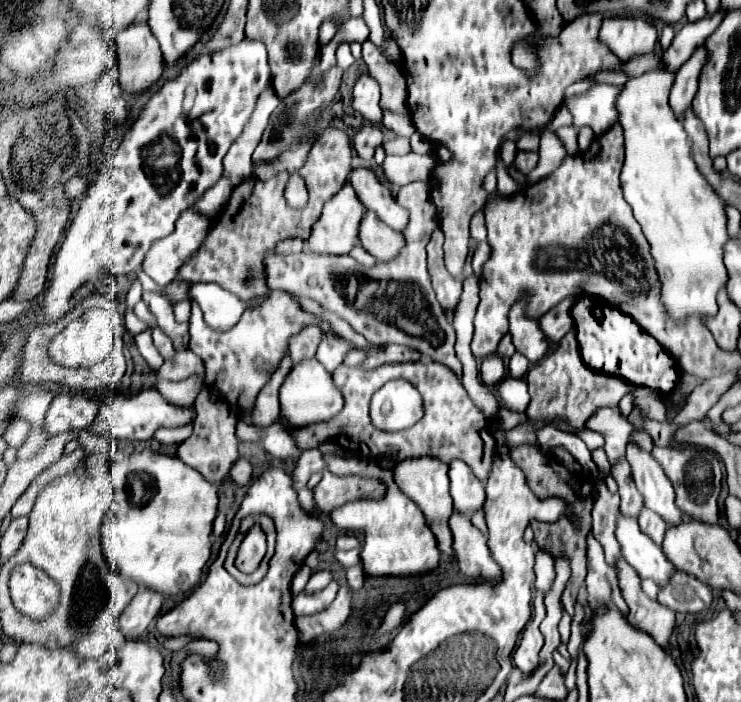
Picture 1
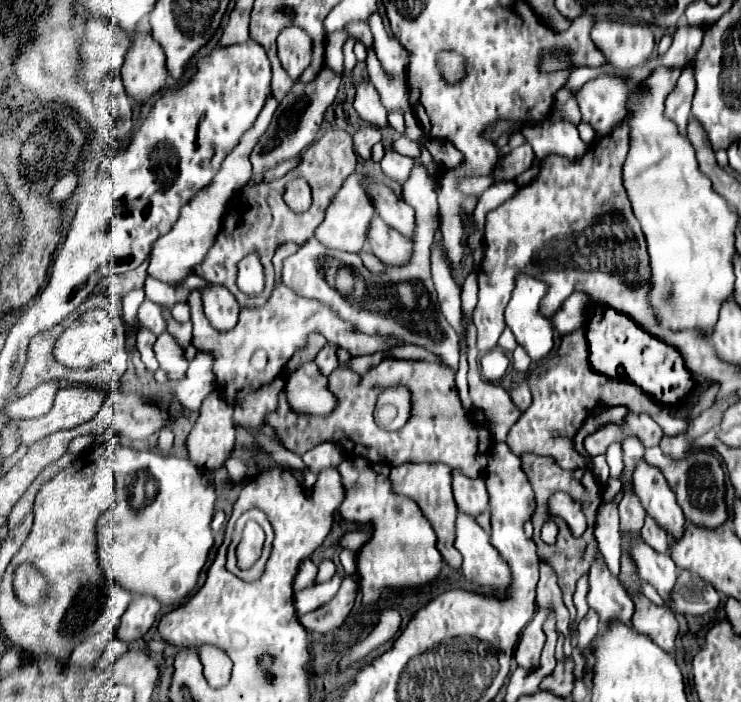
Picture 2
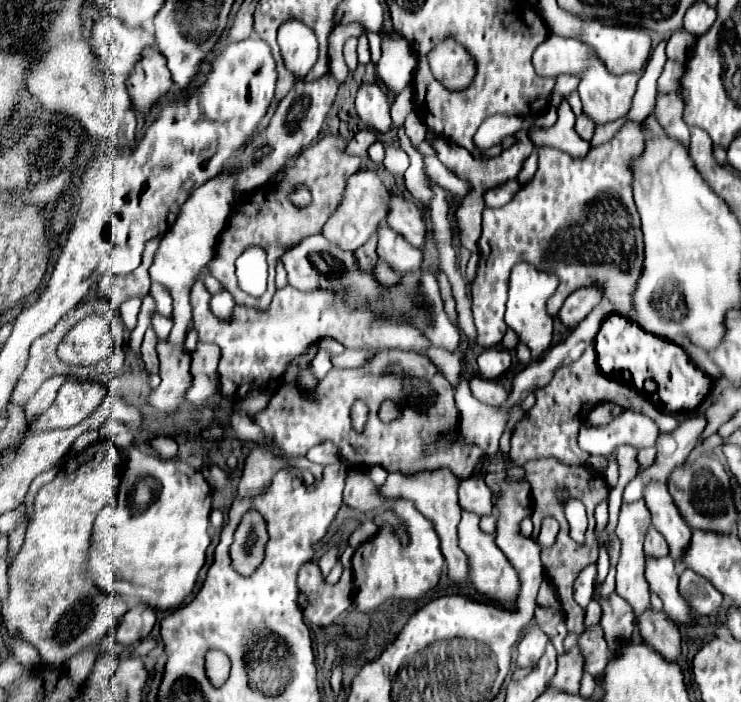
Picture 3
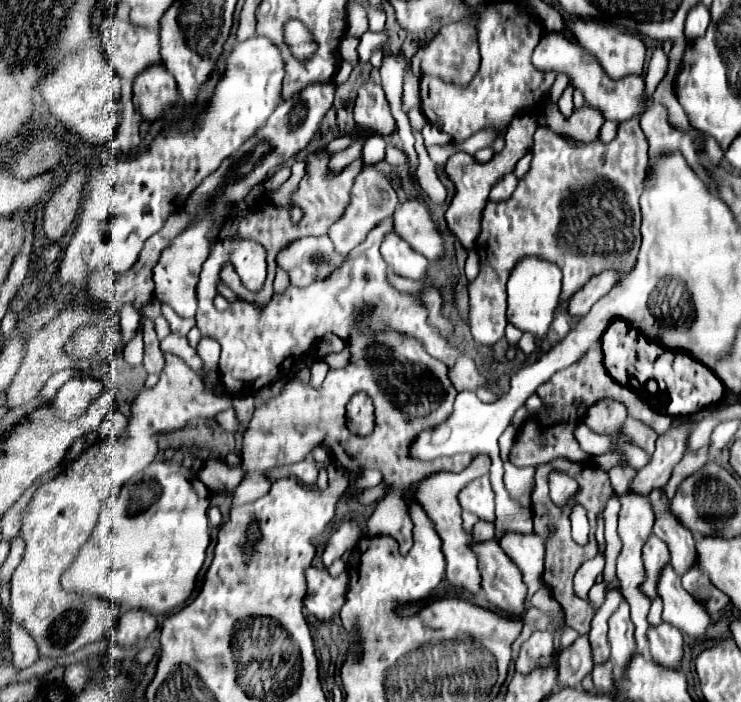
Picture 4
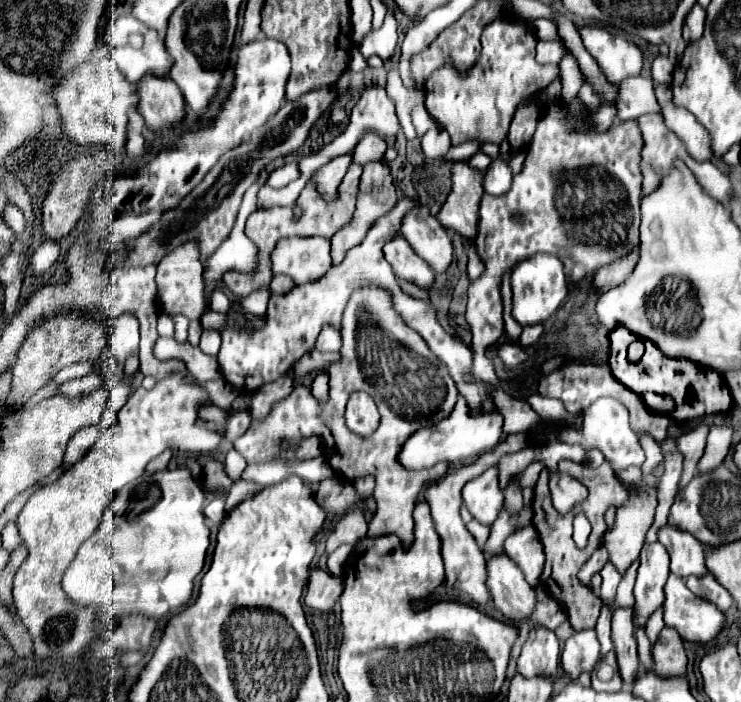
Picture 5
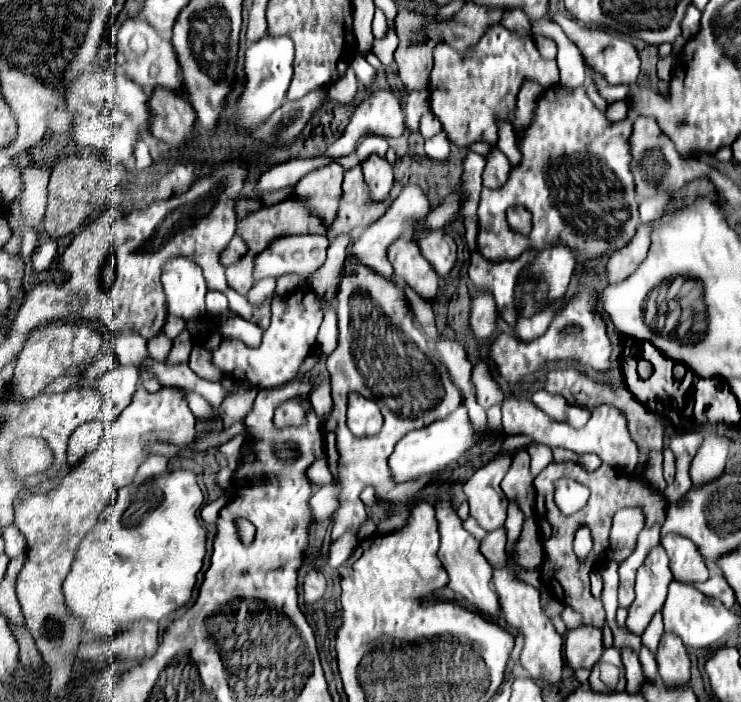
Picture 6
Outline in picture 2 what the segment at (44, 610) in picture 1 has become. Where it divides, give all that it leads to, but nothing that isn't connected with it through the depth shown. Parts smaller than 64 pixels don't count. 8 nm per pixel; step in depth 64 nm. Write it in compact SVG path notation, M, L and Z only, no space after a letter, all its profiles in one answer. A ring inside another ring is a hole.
M22 564L18 566L14 576L14 590L24 604L38 604L48 594L48 582L36 568L32 568L30 564Z

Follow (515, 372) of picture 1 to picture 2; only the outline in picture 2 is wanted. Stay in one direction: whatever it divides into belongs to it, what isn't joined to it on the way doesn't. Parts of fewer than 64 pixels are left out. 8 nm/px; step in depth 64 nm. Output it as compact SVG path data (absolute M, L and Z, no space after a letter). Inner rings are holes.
M518 346L518 348L514 350L512 360L514 360L514 368L520 370L520 372L528 372L530 366L532 366L532 360L530 360L530 356L526 354L526 350L524 350L522 346Z

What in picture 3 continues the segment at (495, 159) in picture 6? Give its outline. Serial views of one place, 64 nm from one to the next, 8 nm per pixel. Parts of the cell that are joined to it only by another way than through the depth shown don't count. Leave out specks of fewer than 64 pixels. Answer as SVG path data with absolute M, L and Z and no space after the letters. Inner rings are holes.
M516 178L514 180L508 180L504 184L498 184L494 188L490 188L486 192L486 196L484 196L486 198L486 206L500 208L504 202L508 202L510 198L514 198L514 192L518 192L518 188L520 188L520 184L518 184Z

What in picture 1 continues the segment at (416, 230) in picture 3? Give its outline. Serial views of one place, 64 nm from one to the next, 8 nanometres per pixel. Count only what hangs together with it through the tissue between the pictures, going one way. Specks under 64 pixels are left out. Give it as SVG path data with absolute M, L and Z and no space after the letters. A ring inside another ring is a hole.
M354 168L348 180L354 186L358 198L364 202L364 206L368 210L376 212L376 216L384 224L388 224L390 228L394 228L398 232L402 232L406 228L408 210L396 202L396 198L388 190L388 186L384 186L376 180L374 172L370 172L366 168Z

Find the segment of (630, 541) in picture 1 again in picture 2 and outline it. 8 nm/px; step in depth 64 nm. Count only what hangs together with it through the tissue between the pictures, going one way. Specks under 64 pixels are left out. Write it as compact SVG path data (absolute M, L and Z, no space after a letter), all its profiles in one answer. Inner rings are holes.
M642 540L632 544L630 554L632 554L634 562L636 562L640 578L646 580L648 584L652 584L656 588L656 592L662 596L664 604L670 606L670 602L672 602L672 588L674 588L676 576L678 576L672 556L652 550Z

